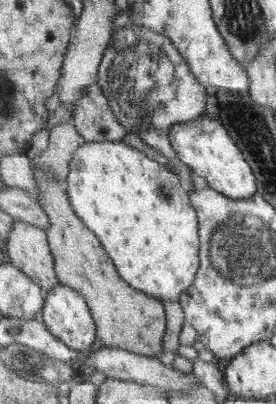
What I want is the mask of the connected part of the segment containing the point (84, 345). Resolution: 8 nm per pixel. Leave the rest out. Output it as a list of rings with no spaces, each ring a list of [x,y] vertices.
[[[58,283],[50,292],[46,292],[45,308],[42,310],[41,319],[57,339],[75,351],[90,353],[99,346],[97,326],[89,303],[78,290],[68,285]]]

